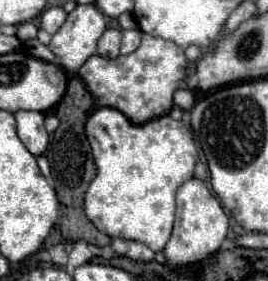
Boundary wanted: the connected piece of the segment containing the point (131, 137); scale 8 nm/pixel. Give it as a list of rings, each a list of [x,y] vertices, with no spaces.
[[[101,107],[87,119],[85,137],[91,145],[91,155],[97,165],[97,175],[85,193],[87,219],[109,237],[135,239],[153,251],[163,251],[175,219],[175,191],[181,183],[193,177],[193,167],[197,161],[197,147],[191,129],[185,127],[183,121],[175,121],[169,115],[151,119],[143,125],[133,125],[121,111]]]

